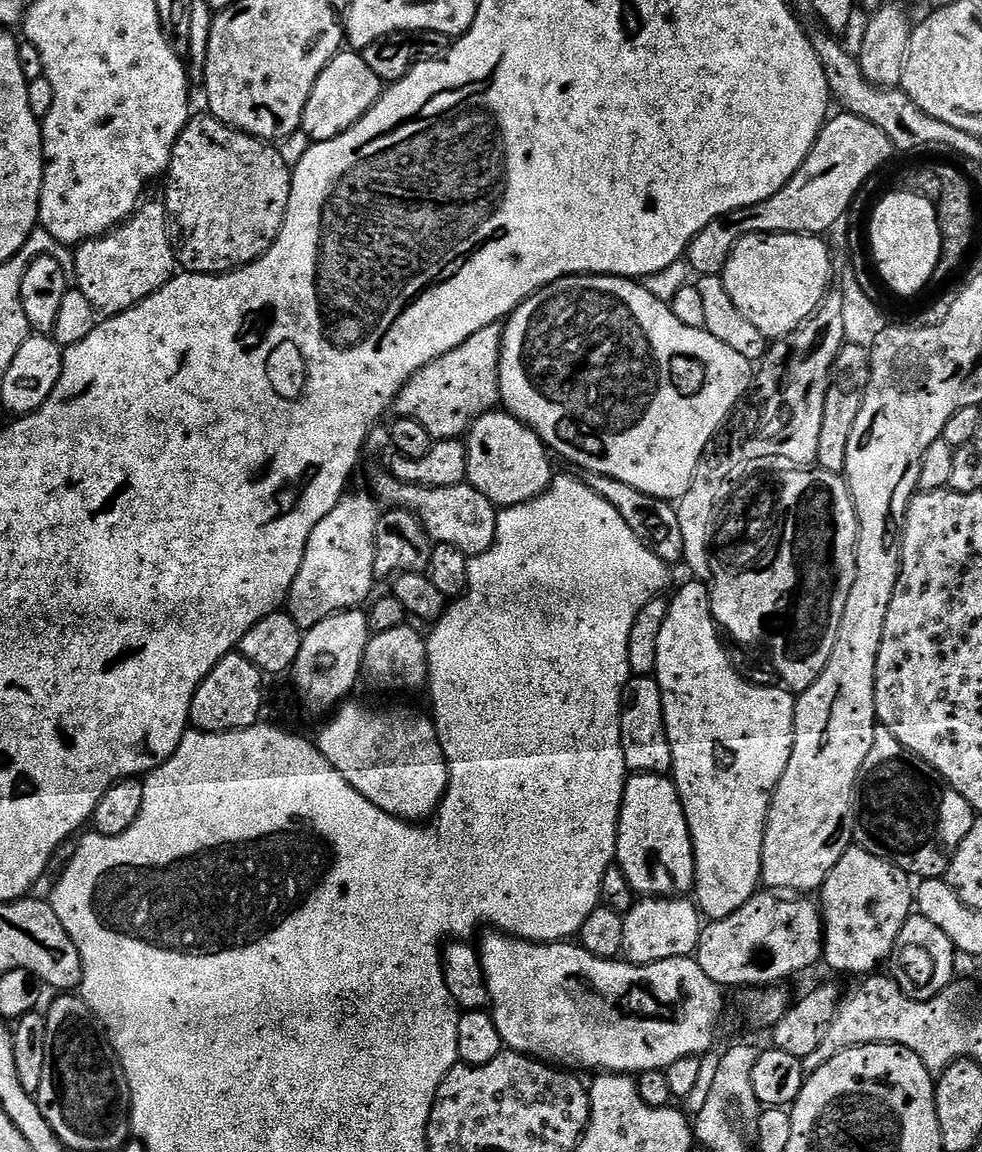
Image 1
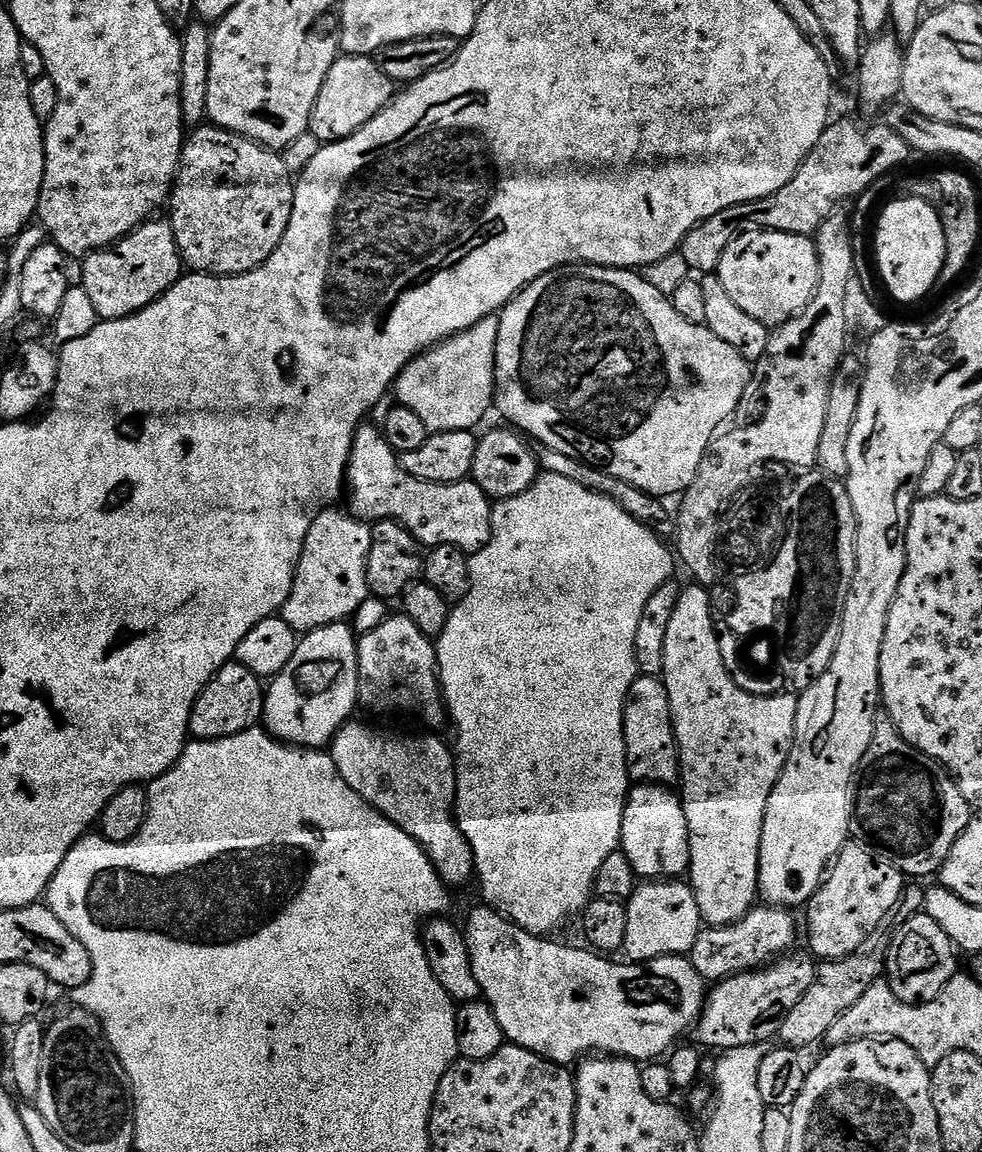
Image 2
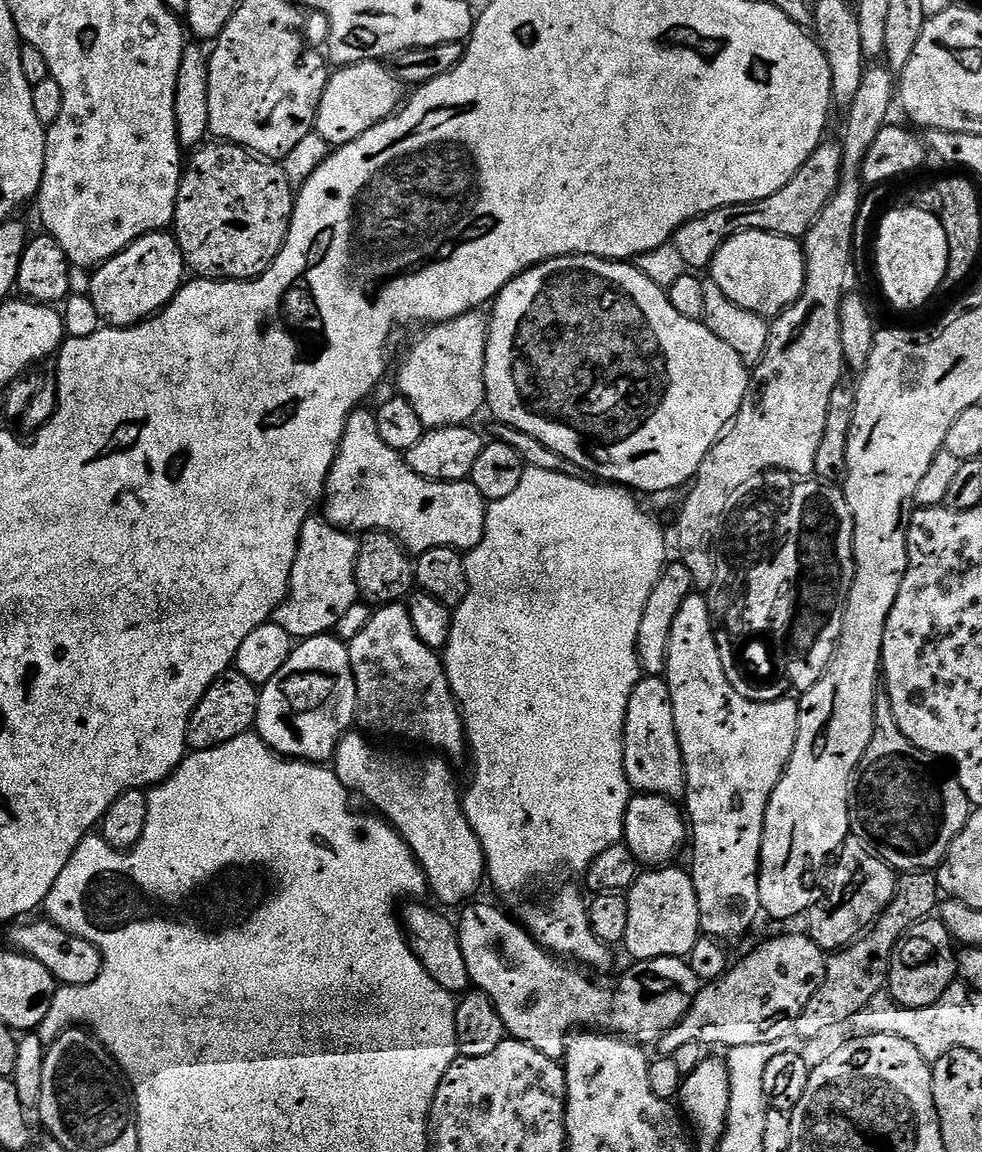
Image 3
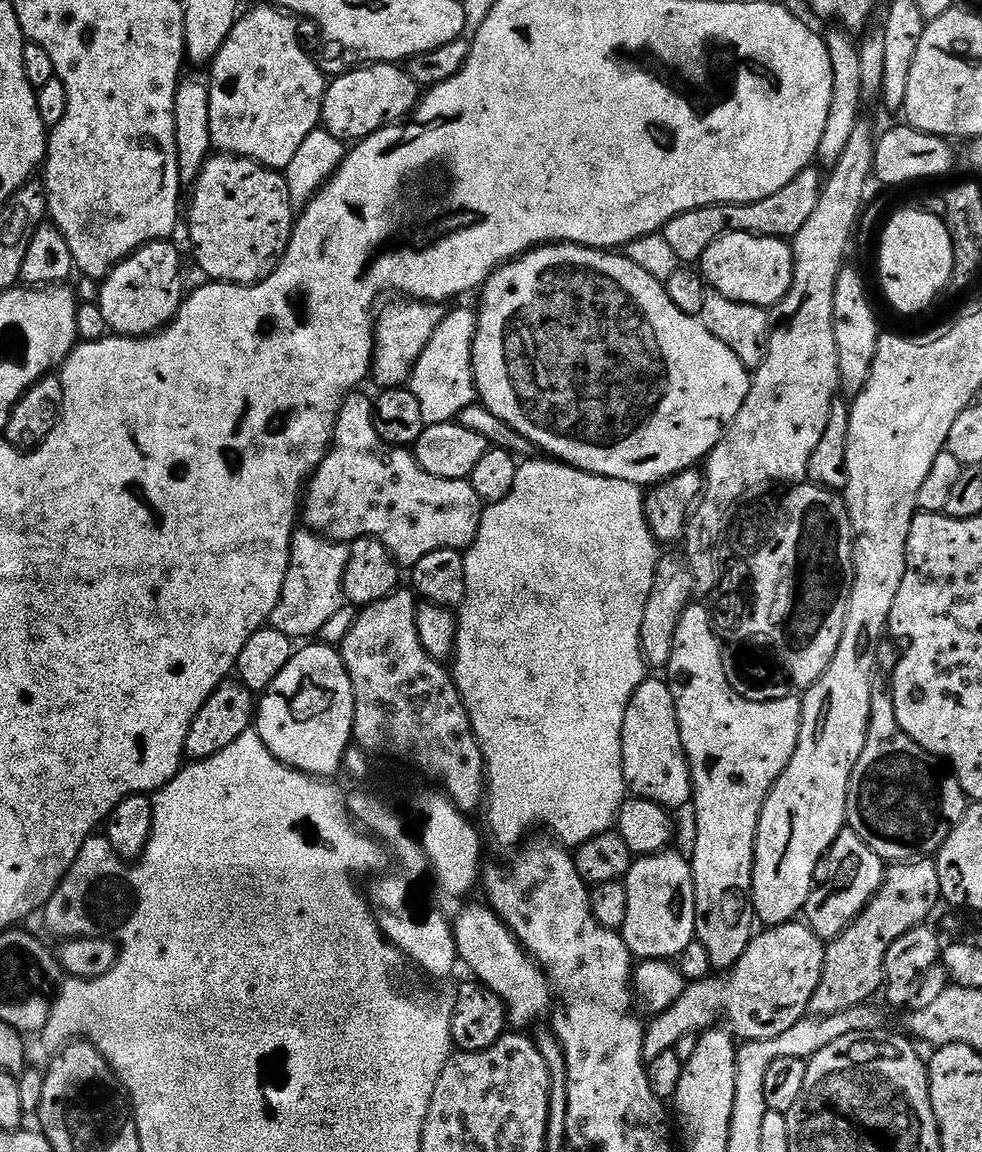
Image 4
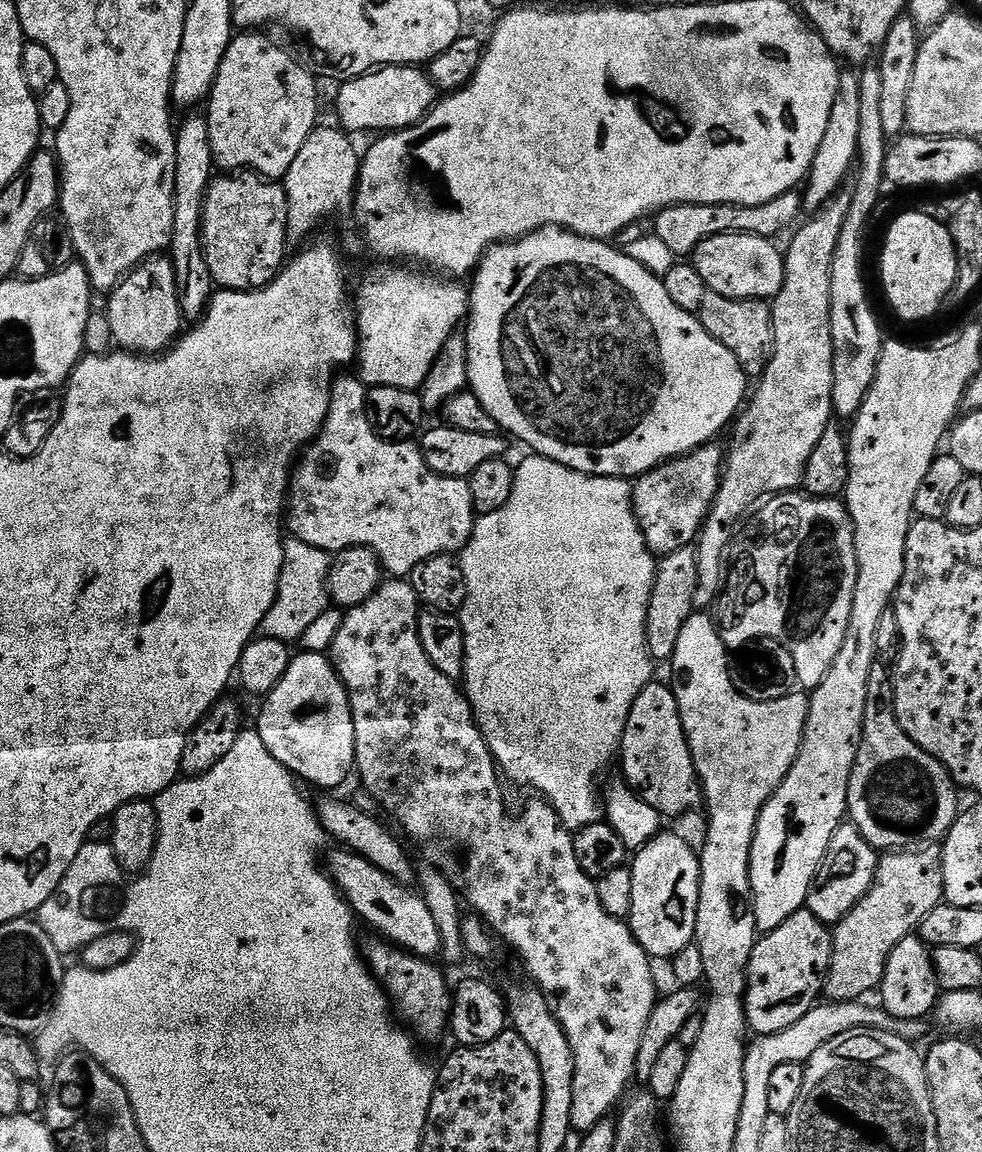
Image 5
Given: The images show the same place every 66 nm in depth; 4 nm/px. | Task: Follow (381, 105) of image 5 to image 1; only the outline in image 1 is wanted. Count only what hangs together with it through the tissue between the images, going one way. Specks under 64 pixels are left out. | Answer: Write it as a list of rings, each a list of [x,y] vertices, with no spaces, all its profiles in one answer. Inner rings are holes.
[[[342,50],[318,74],[314,90],[310,90],[310,102],[302,114],[300,127],[313,142],[338,138],[350,126],[354,126],[378,102],[382,91],[382,81],[370,66],[366,66],[363,55],[356,50]]]

